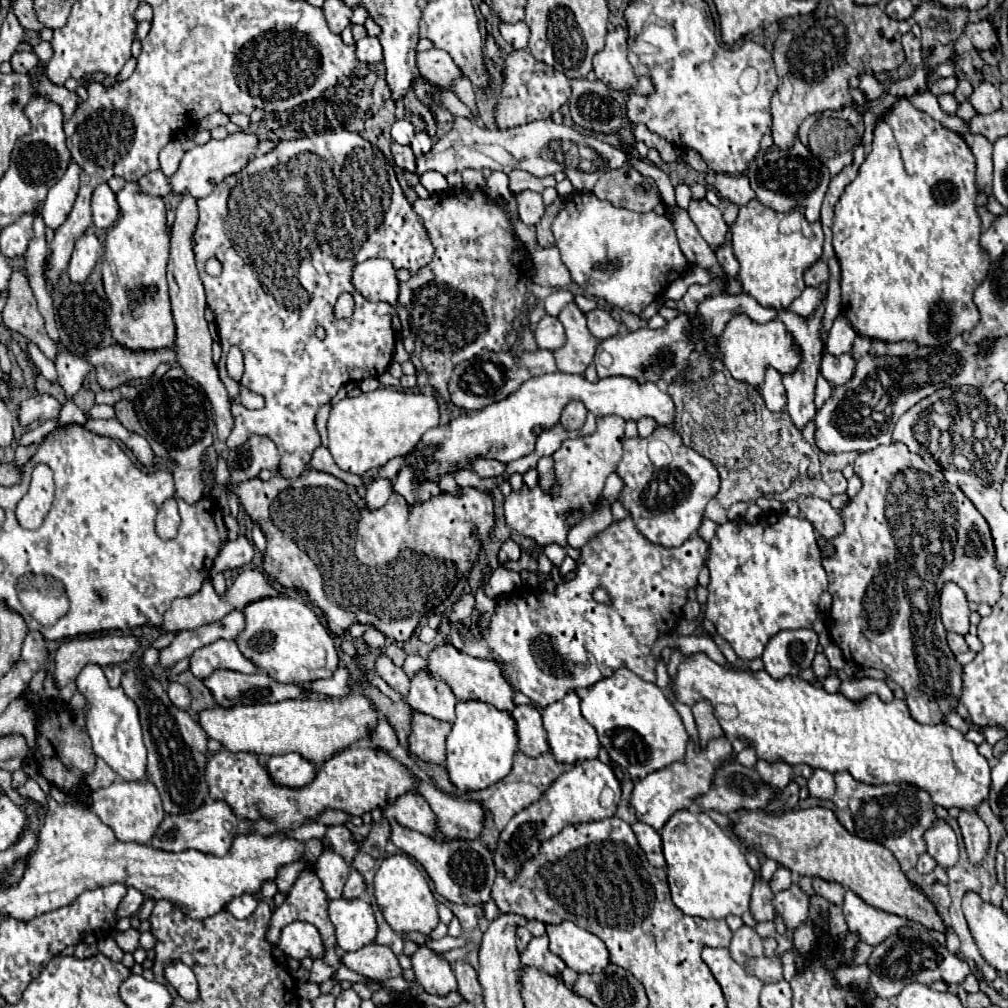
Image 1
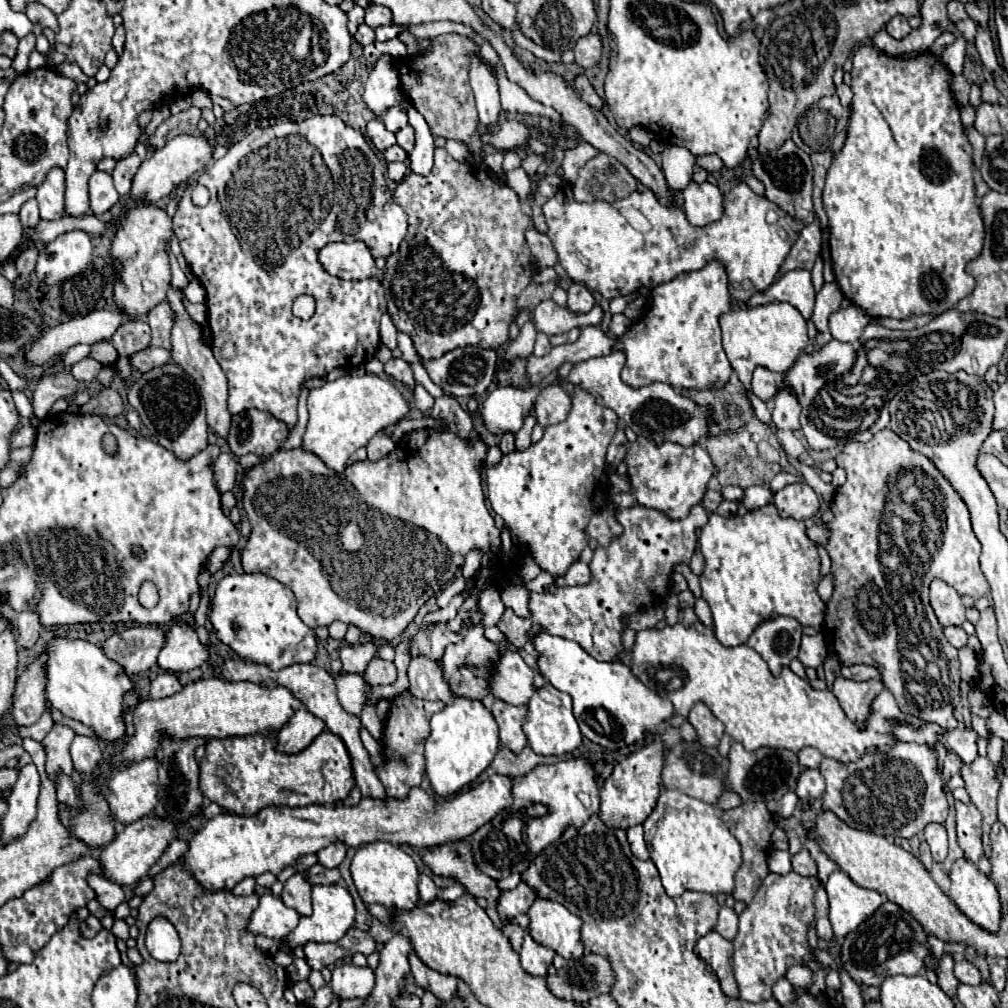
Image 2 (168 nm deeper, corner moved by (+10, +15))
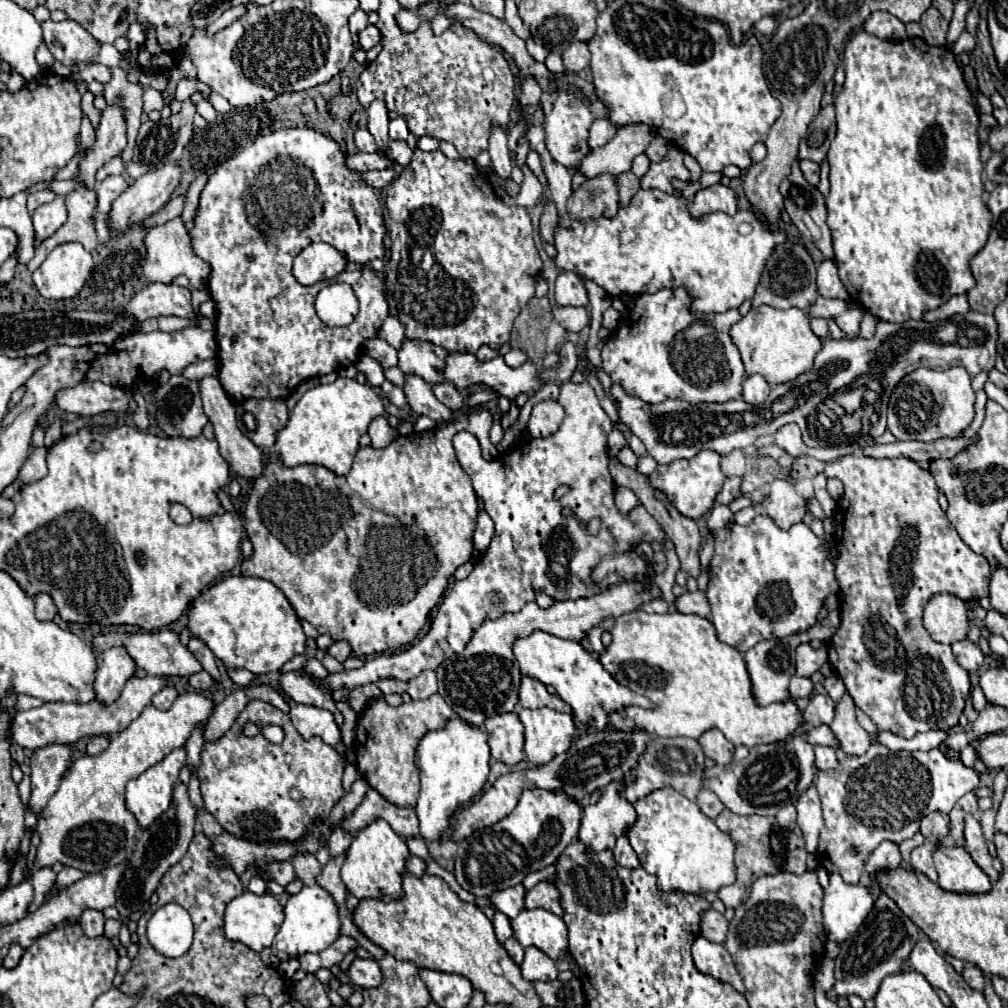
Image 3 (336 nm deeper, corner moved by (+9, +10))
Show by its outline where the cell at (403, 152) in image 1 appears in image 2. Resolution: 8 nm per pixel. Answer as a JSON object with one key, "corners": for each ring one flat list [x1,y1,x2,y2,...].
{"corners":[[377,118,377,120,371,120,371,122,367,124,367,136,369,136,371,144,373,144,377,150,381,150,381,152,395,144,395,134,389,132,379,118]]}

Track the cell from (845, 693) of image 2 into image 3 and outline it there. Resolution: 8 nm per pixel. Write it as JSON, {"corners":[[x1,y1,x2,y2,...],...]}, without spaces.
{"corners":[[848,693,836,705,836,717,830,725,834,737,838,739,838,749,850,757,864,755,870,747,870,735,860,727,854,715,854,701]]}

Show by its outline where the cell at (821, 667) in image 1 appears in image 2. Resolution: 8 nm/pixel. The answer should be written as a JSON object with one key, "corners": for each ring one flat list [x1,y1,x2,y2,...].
{"corners":[[821,634,803,636,801,650,799,650,799,656,797,656,803,662,803,666,819,668,823,664,825,656,827,656,827,644,825,644,825,638]]}

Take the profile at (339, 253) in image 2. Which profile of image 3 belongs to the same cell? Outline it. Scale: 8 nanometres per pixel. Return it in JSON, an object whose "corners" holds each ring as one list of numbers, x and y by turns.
{"corners":[[312,243,294,257,292,275,300,285,314,285,332,279,334,275,342,273,344,267,344,257,340,257,340,253,332,249,332,245]]}

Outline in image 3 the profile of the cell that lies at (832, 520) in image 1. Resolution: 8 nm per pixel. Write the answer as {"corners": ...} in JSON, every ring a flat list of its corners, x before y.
{"corners":[[774,479,768,485,766,497,760,503,760,511,768,515,780,529,790,529,806,515,806,501,800,497,790,481]]}

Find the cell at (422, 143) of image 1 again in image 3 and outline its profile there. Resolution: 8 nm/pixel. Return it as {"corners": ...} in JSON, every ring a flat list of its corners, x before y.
{"corners":[[392,141,390,143,390,159,402,167,408,165,408,161,412,159,412,149,408,147,406,141]]}

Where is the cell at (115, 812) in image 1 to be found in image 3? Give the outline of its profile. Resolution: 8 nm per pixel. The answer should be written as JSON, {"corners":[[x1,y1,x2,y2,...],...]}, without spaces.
{"corners":[[178,747,126,785,126,807,134,813,140,827,152,825,170,807,184,761,186,749]]}

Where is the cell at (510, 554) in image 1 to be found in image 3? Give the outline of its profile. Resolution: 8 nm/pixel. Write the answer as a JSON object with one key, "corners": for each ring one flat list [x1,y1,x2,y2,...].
{"corners":[[468,409,444,427,398,435,386,449,360,447,350,473,344,477,322,465,282,467,278,461,270,461,254,481,244,511,244,527,254,545,254,555,250,561,242,561,242,575,274,583,298,617,310,621,318,633,326,633,334,641,348,641,356,657,410,645,444,595,456,567,472,555,478,497,468,473,458,463,452,439,458,431,468,431,478,439,482,457,496,459,498,449,490,443,490,427,492,413,488,409]]}

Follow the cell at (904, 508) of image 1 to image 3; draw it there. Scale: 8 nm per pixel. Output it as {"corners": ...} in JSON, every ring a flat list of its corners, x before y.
{"corners":[[848,455,840,461,832,461,828,463,826,477,836,477,842,481,844,485,844,495,838,501,836,507,836,515,834,515,834,523,836,523,836,549,838,549,838,561,836,561,836,579,840,585,840,611,842,611,842,623,838,627,838,631,834,633,834,637,828,643,828,661,830,665,838,671,838,677,844,681,850,697,854,699,854,703,874,721,874,725,882,731,890,731,894,735,900,737,914,737,916,733,924,733,924,731,932,731,932,729,952,729,958,725,958,717,962,715,964,703,970,695,970,679,968,679,968,671,964,667,960,667,960,663,956,661,952,649,948,645,936,643,926,629,922,627,922,609,924,605,938,593,950,593,960,597,962,601,978,601,980,597,988,595,988,583,990,583,990,565,986,561,986,557,974,553,956,533,954,525,948,521,944,509,938,503,938,487,936,481,932,481,932,475,922,469,920,465,916,465,914,461,908,461,906,457,896,457,896,459,872,459,872,457,864,457,864,455]]}

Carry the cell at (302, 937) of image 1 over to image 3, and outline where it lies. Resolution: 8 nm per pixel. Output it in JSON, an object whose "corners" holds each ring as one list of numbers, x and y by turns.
{"corners":[[244,891,226,905,224,935,230,941,244,941,250,949,262,951,264,947,270,947,272,937,276,935,276,929,280,929,280,921,284,921,282,905,270,893,254,895,250,891]]}

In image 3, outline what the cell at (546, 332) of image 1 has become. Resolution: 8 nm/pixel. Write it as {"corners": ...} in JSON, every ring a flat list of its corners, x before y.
{"corners":[[554,307,552,309,554,319,568,331,582,331,590,323,590,315,586,307]]}

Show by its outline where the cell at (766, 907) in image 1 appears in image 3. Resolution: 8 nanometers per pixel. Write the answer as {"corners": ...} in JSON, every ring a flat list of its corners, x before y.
{"corners":[[724,809,718,817,716,817,716,825,720,831,724,831,726,835,730,835,730,839,736,845,734,851,734,863,736,863,736,881,732,885,720,887,718,889,718,897,726,907,736,909,738,905,742,905,748,899,748,893,752,889,752,883,762,877,762,875,776,875,778,871,782,871,782,861,784,861,784,831,778,825,776,817,742,817,732,813,730,809]]}

